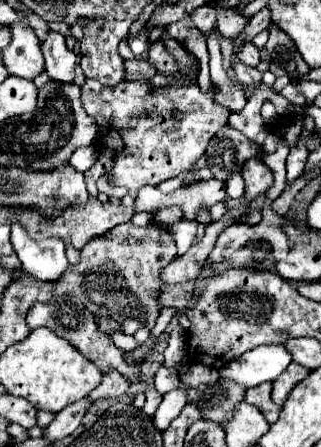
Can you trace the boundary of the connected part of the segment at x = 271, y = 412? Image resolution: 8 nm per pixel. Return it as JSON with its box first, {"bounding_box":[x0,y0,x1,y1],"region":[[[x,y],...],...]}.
{"bounding_box":[245,383,281,423],"region":[[[263,383],[263,385],[259,385],[259,387],[247,389],[245,401],[251,403],[251,405],[255,405],[269,423],[275,423],[275,421],[277,421],[281,409],[275,407],[275,403],[271,401],[271,383]]]}

